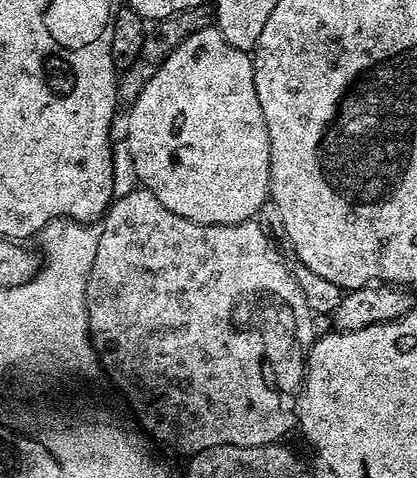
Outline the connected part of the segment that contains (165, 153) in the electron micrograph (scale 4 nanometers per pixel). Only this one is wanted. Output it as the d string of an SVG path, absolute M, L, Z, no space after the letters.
M210 27L203 31L195 31L195 35L185 37L183 40L174 44L171 55L167 55L167 59L157 66L155 75L151 75L151 79L143 87L143 91L139 91L137 96L132 98L129 109L129 126L125 129L125 137L123 143L131 151L131 163L135 163L135 175L138 182L144 188L151 191L151 195L155 195L155 199L159 199L159 203L163 203L163 207L167 207L167 211L175 211L175 215L183 215L183 219L191 219L191 223L203 223L204 225L234 225L235 223L243 223L244 221L252 221L256 218L257 212L263 207L265 201L270 200L269 196L269 136L267 135L267 123L263 115L263 107L259 107L259 95L255 95L255 83L253 82L253 59L252 56L244 49L236 49L231 47L231 43L227 43L227 39L223 39L221 32L216 27Z

